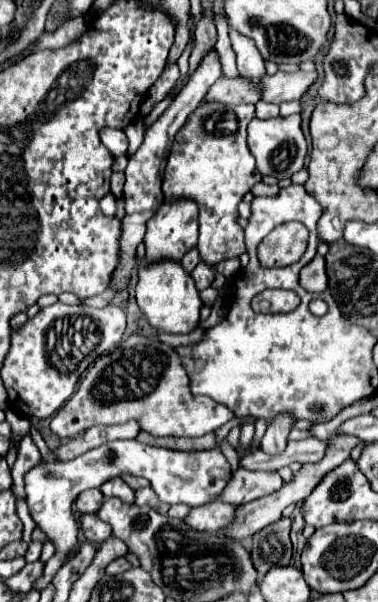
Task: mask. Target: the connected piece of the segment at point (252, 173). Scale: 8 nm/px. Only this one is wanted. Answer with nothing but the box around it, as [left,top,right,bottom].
[163,103,261,267]

